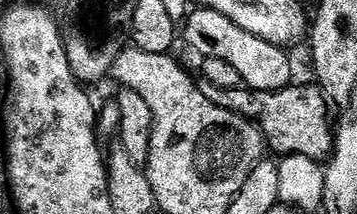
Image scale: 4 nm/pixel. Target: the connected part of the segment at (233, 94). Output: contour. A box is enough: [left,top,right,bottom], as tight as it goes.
[199,79,335,163]

